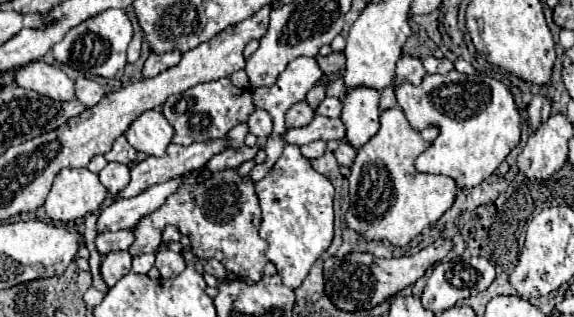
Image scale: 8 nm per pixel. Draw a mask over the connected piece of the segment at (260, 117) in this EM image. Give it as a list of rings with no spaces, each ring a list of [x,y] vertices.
[[[256,109],[248,117],[248,129],[258,139],[266,139],[272,133],[272,119],[270,119],[270,115],[264,109]]]

